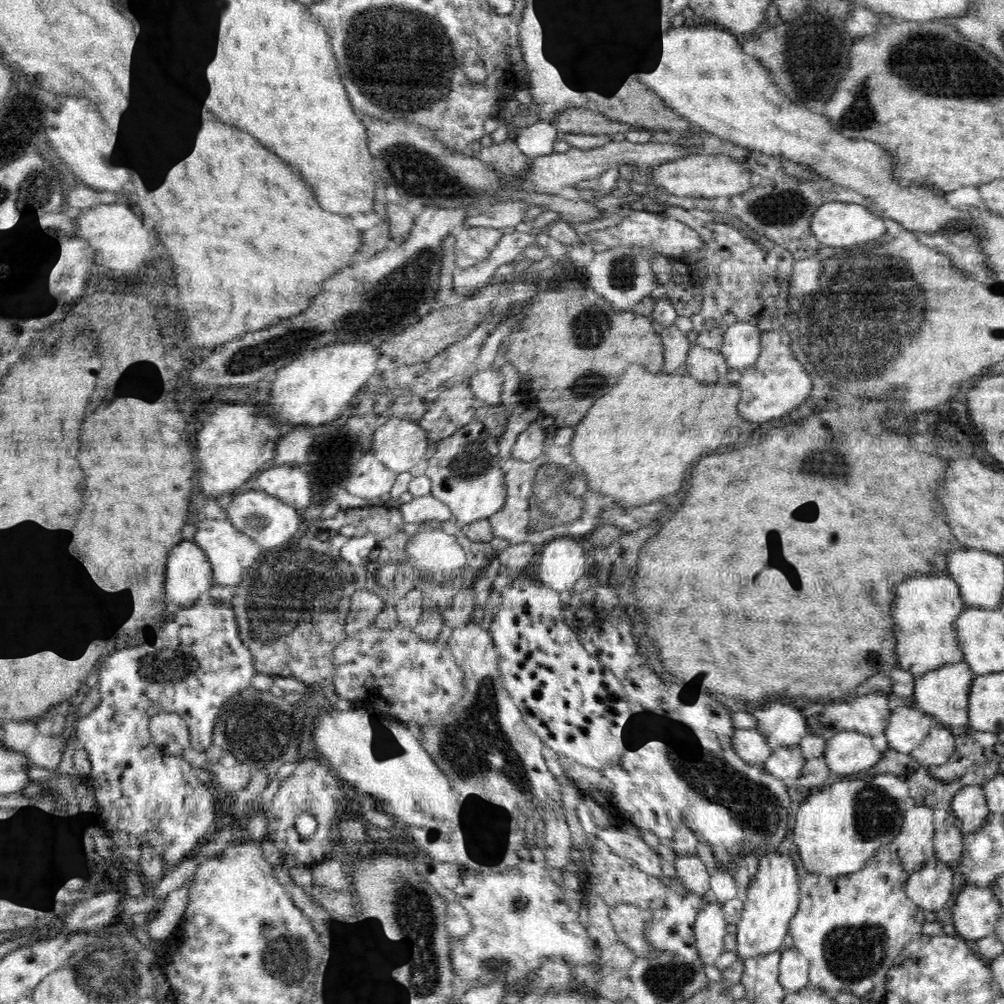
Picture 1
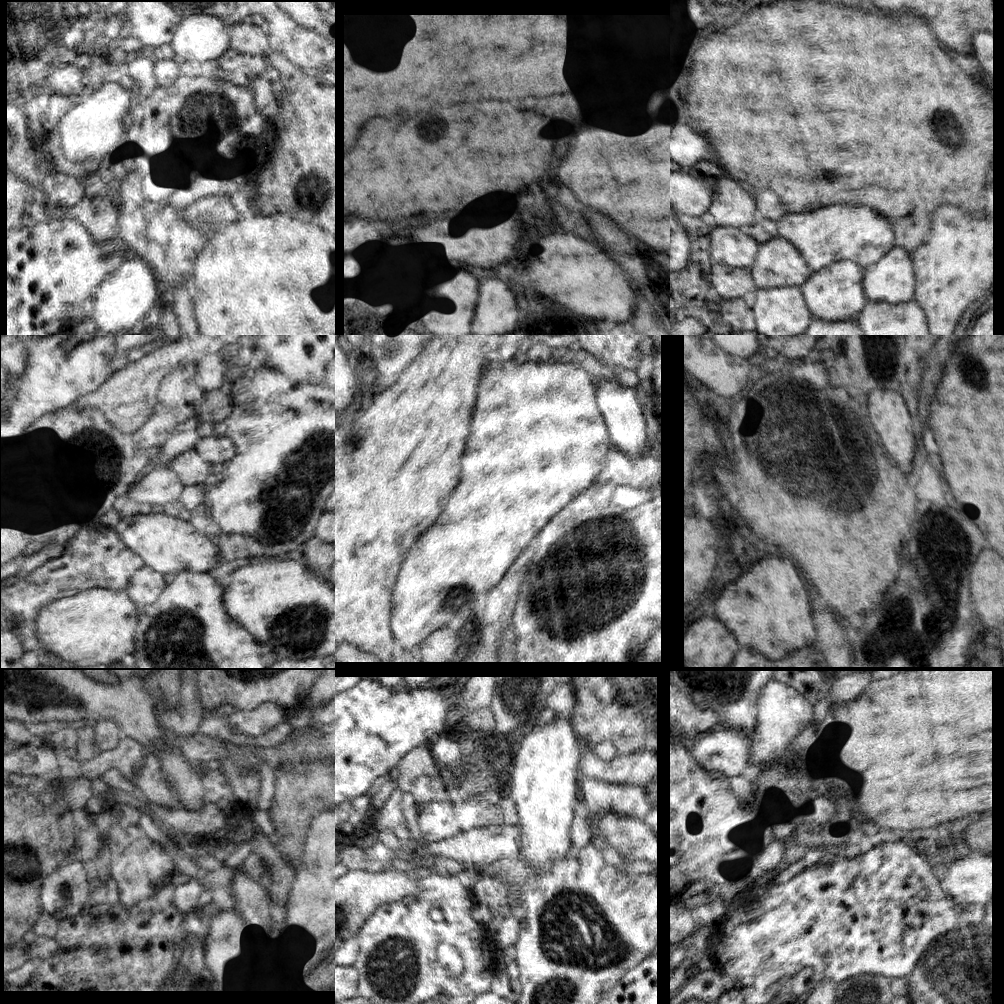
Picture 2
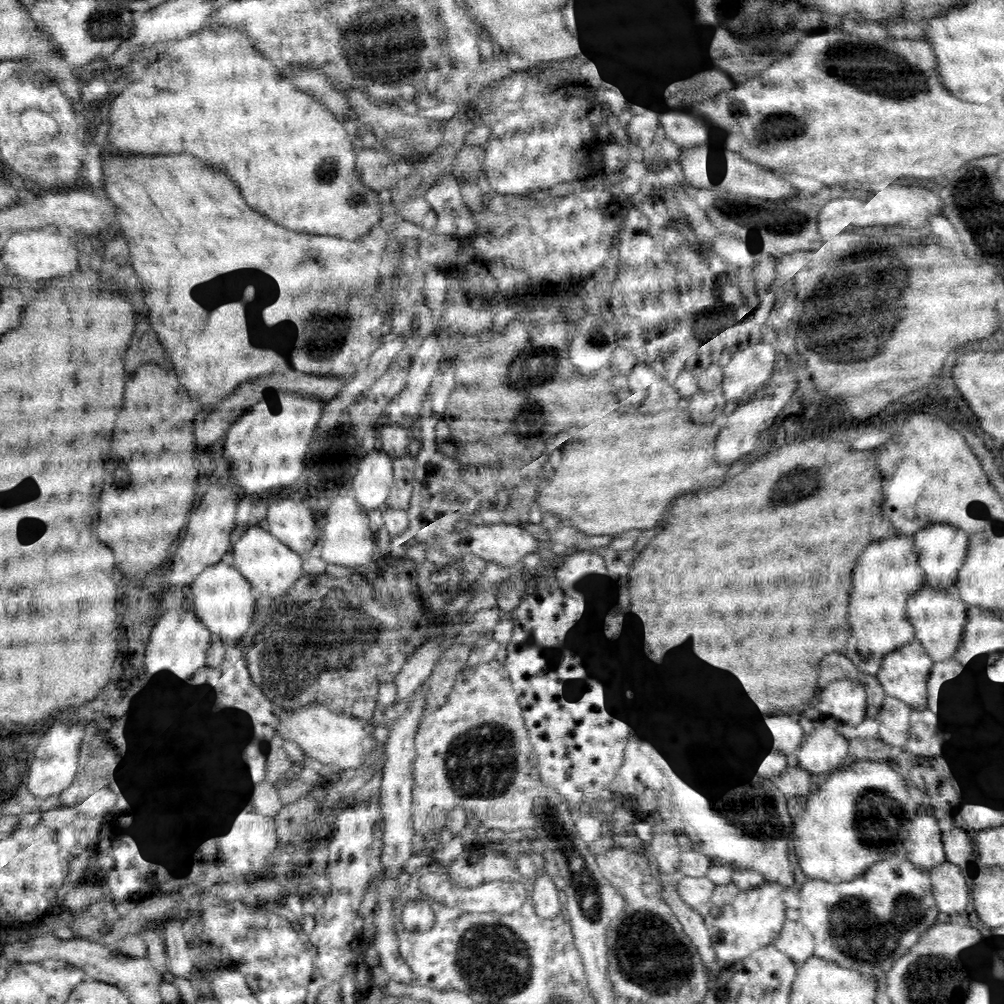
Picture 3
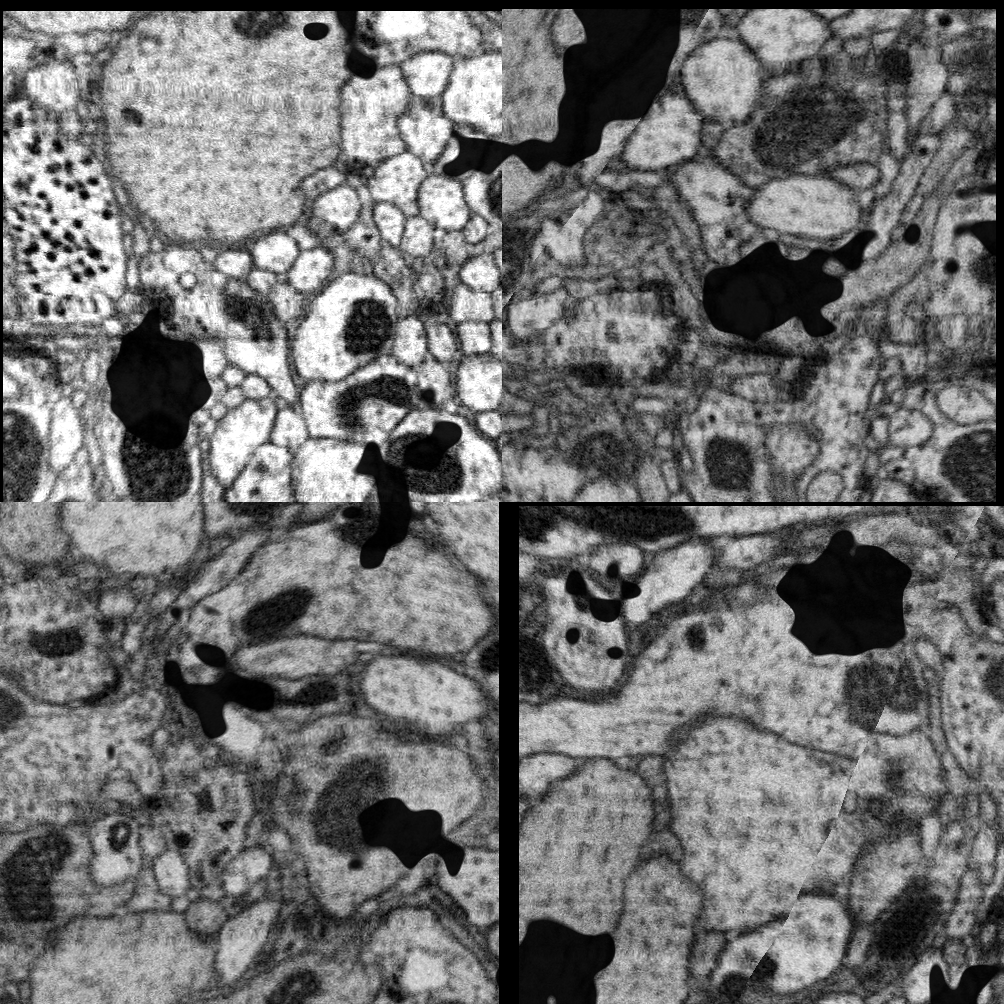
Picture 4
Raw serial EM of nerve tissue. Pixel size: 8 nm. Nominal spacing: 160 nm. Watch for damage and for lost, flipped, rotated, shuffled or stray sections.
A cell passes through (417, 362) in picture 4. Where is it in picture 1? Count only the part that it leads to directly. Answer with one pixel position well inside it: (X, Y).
(915, 843)

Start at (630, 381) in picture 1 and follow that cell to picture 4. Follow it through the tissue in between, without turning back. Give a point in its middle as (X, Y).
(104, 977)

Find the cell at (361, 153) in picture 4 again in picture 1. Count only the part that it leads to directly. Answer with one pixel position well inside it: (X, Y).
(926, 620)

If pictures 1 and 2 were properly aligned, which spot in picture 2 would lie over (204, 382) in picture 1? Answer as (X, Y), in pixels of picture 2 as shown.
(565, 186)

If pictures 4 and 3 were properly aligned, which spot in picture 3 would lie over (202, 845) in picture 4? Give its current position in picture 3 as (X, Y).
(703, 356)

